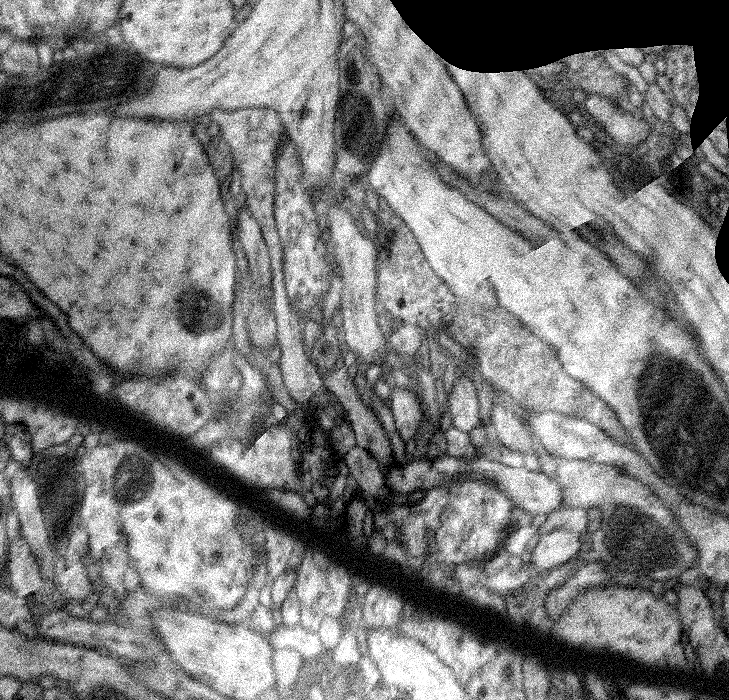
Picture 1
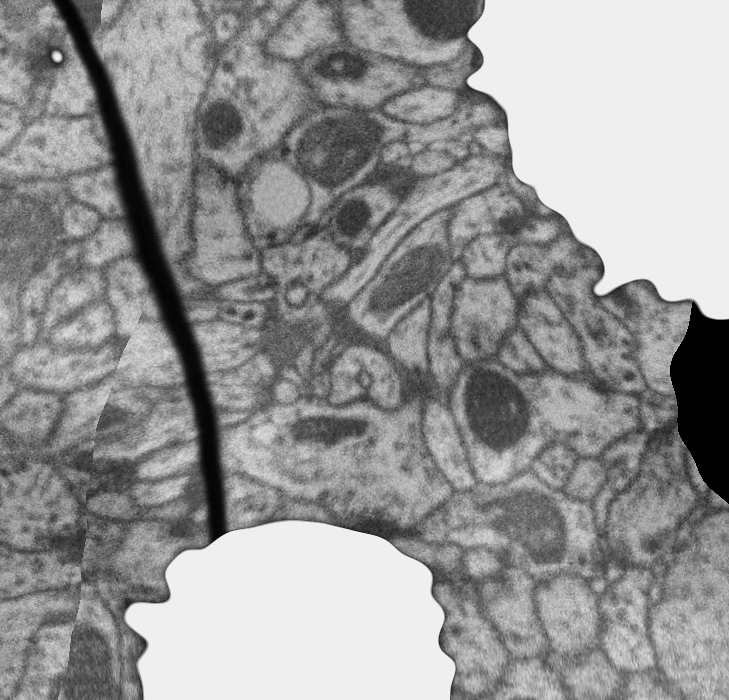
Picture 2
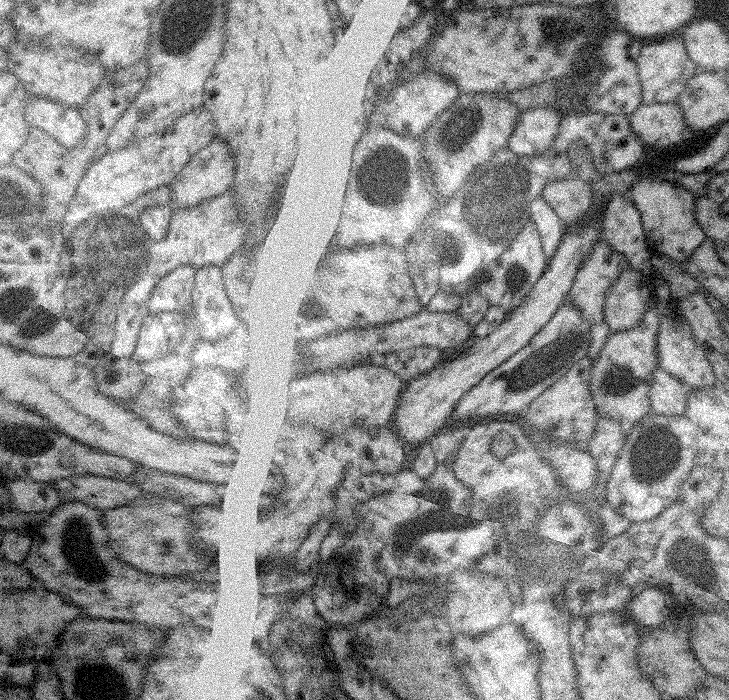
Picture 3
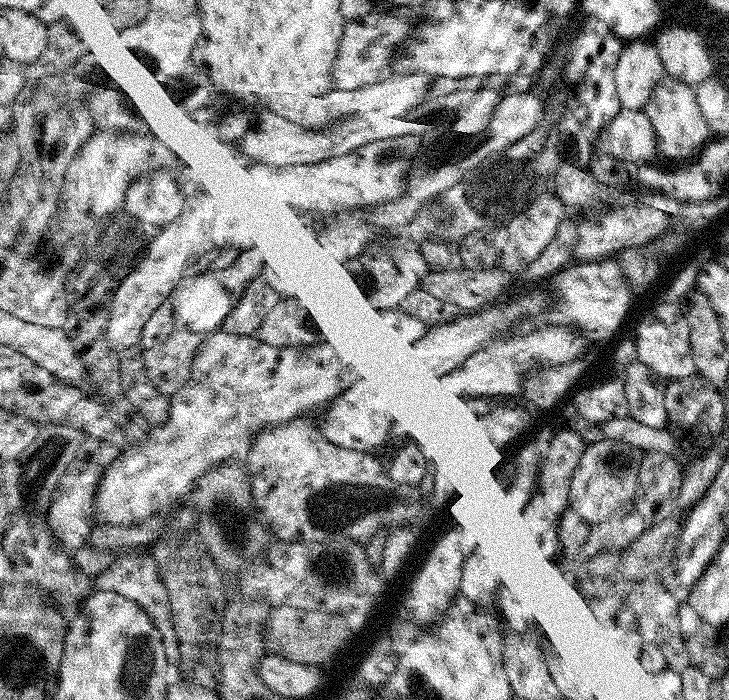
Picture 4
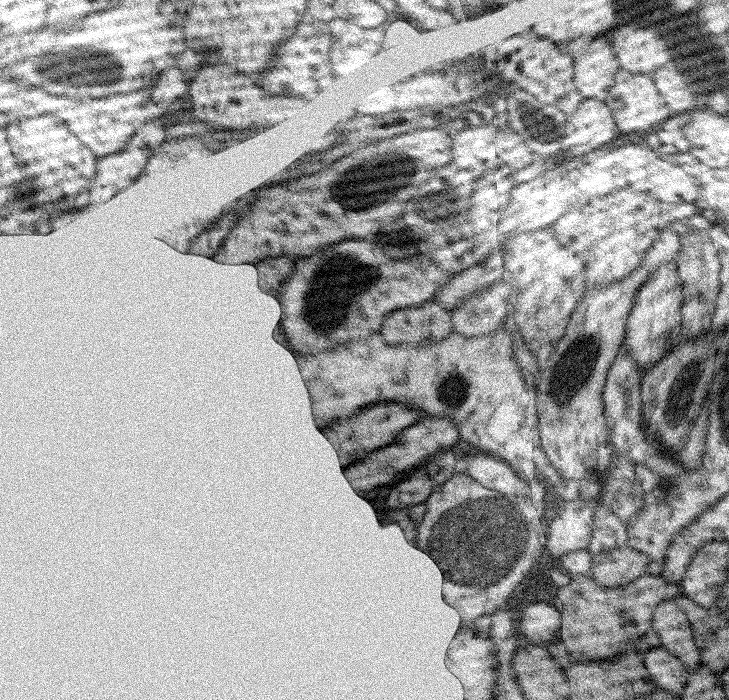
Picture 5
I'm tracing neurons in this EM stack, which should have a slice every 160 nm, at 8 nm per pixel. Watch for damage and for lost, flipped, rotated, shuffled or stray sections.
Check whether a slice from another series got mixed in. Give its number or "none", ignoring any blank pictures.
1

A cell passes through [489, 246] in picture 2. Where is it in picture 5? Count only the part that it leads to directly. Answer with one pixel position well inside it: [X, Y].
[614, 229]

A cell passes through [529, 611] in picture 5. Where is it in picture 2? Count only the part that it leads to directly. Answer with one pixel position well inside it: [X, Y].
[480, 563]

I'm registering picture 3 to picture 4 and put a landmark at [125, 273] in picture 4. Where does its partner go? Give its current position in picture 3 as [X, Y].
[124, 280]

